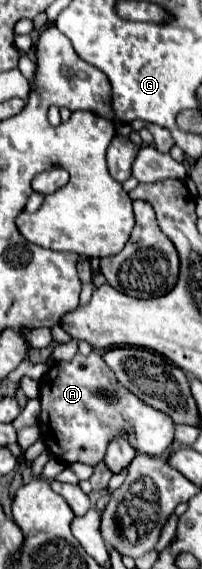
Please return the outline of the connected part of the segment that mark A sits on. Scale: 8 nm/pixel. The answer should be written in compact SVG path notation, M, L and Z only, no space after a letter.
M95 350L89 356L77 354L71 362L53 364L51 370L47 372L47 376L43 376L39 400L41 400L41 418L39 418L41 436L43 436L51 456L61 460L63 464L83 462L83 464L89 464L89 466L97 466L103 460L109 442L113 438L121 436L121 434L127 436L127 442L137 452L151 454L151 456L161 456L173 442L173 430L175 430L173 420L165 412L159 412L155 408L147 406L135 394L131 394L115 378L113 370L105 364L103 356L99 352L95 352Z

